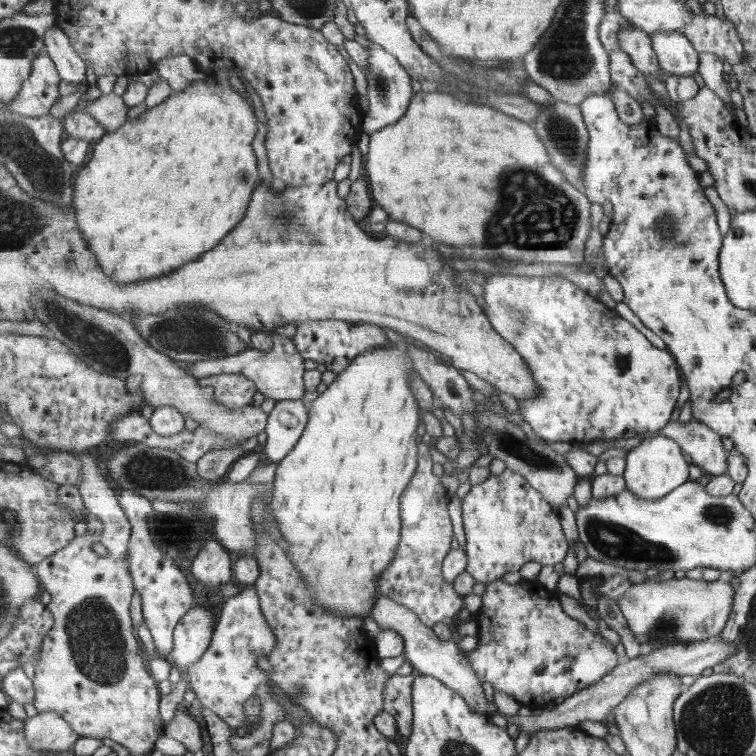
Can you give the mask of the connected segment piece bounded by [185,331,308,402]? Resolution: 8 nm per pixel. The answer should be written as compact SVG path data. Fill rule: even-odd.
M274 331L271 332L274 345L271 350L259 350L251 348L237 354L237 356L226 356L220 359L197 361L190 364L188 371L198 379L214 374L243 374L256 382L258 392L263 397L267 396L283 400L299 400L305 396L306 384L304 383L305 359L298 351L292 338L281 337Z

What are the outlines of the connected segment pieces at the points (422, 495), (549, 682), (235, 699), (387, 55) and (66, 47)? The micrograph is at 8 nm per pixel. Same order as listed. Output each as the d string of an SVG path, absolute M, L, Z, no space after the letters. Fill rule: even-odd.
M424 440L418 446L420 465L401 497L403 525L400 549L389 563L388 569L380 574L378 590L414 610L427 626L435 627L436 624L445 623L454 630L459 623L457 614L465 607L465 601L464 596L457 594L453 583L444 576L442 570L455 538L453 520L449 516L449 490L448 487L443 488L441 478L433 472L435 464L428 442Z
M502 579L488 583L483 593L483 606L475 615L479 619L479 638L476 647L467 653L481 683L489 683L493 689L512 696L522 706L531 703L559 702L597 685L617 666L617 652L612 642L585 628L583 622L571 618L553 592L545 590L535 581L521 580L508 584Z
M248 585L237 595L231 598L226 598L226 602L222 605L222 613L218 621L218 625L215 627L214 635L212 636L211 644L207 649L207 652L201 657L199 662L196 662L188 670L190 686L192 692L194 692L199 698L199 702L205 709L214 710L232 729L238 729L248 724L248 718L246 716L245 703L249 700L253 700L254 697L260 699L262 704L262 715L258 720L254 732L248 735L232 736L232 745L237 752L242 754L249 752L255 745L259 745L260 742L268 741L273 736L273 724L277 720L287 720L286 707L281 706L279 702L273 699L273 687L277 687L273 680L268 677L268 673L261 670L257 666L257 660L261 657L268 658L272 654L273 650L277 646L277 637L273 632L271 625L268 623L268 619L264 615L262 610L261 597L255 585Z
M371 43L367 46L370 50L369 72L366 72L367 94L368 94L368 113L364 115L363 130L368 134L377 132L386 126L395 124L403 118L408 111L413 92L412 76L401 66L399 60L390 52L387 52L383 46L377 43Z
M59 26L49 28L44 38L45 53L56 63L63 81L81 84L87 76L87 64L72 45L70 36Z

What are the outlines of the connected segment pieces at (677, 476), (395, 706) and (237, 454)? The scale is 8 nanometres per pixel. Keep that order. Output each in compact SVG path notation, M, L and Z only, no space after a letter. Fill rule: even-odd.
M660 434L647 435L642 442L631 449L626 456L626 472L624 478L627 490L633 491L638 497L657 500L672 493L689 482L689 465L681 446L673 438Z
M416 673L401 676L394 674L389 679L386 693L386 706L384 710L397 719L401 736L409 737L414 729L414 702L413 682Z
M249 447L209 451L197 462L197 472L201 478L209 482L227 481L235 461L248 452L250 452Z

